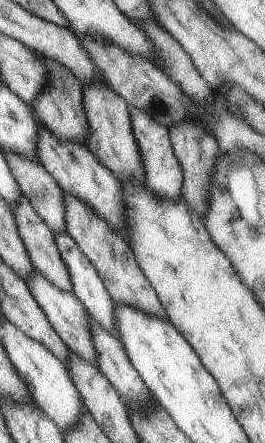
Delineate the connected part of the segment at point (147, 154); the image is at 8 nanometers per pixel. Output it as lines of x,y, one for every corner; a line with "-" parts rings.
131,107
128,113
130,114
130,125
144,170
144,185
155,196
169,200
176,199
182,185
182,168
177,157
173,154
168,137
168,128
155,122
148,112
140,108

